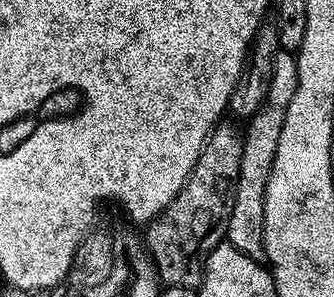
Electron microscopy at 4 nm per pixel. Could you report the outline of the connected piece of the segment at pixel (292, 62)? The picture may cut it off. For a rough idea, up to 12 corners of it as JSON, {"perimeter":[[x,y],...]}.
{"perimeter":[[291,51],[246,122],[226,244],[266,262],[265,191],[297,91]]}

